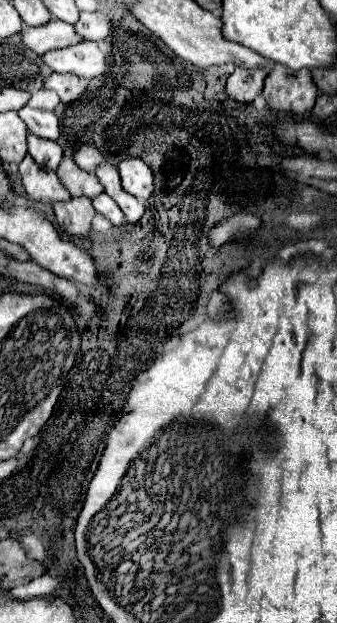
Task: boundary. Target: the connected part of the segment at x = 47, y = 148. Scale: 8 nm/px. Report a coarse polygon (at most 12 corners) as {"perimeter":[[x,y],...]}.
{"perimeter":[[27,135],[35,163],[55,171],[63,149],[59,143]]}

